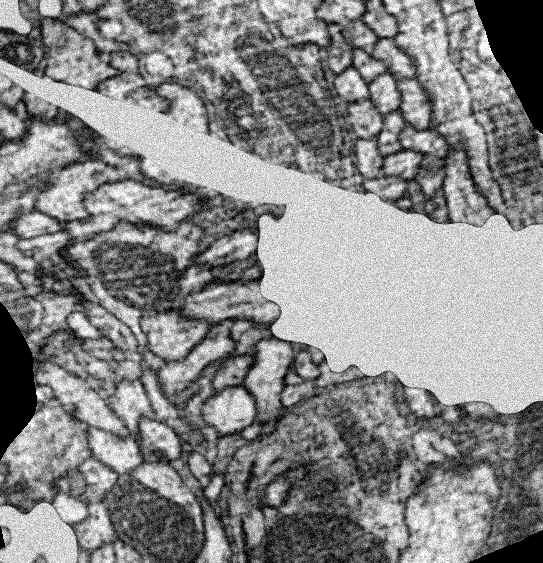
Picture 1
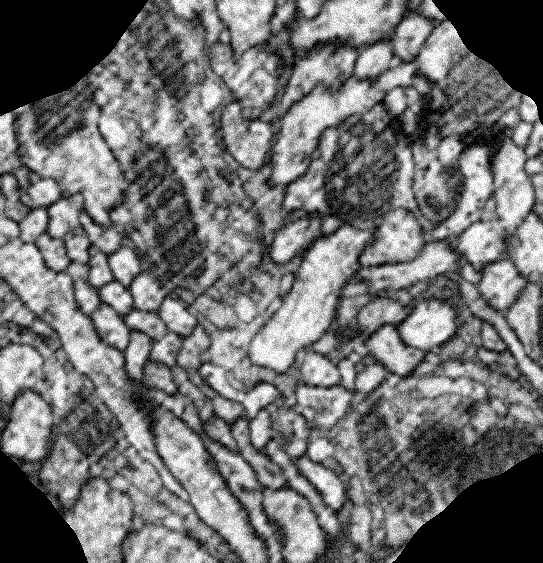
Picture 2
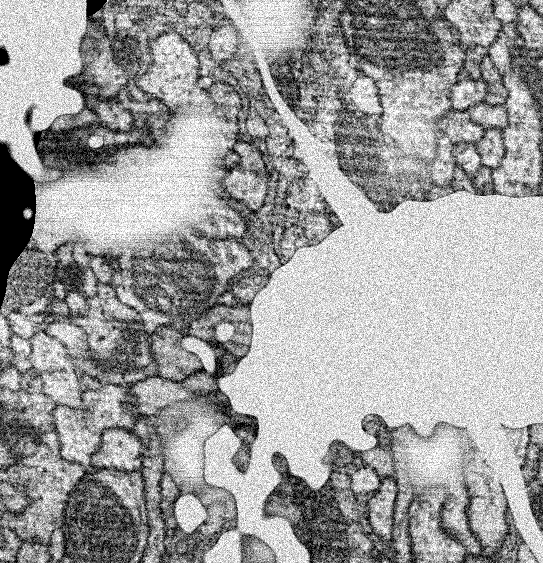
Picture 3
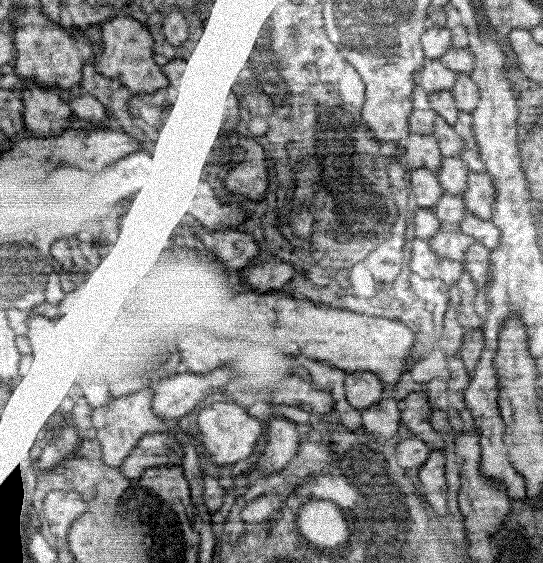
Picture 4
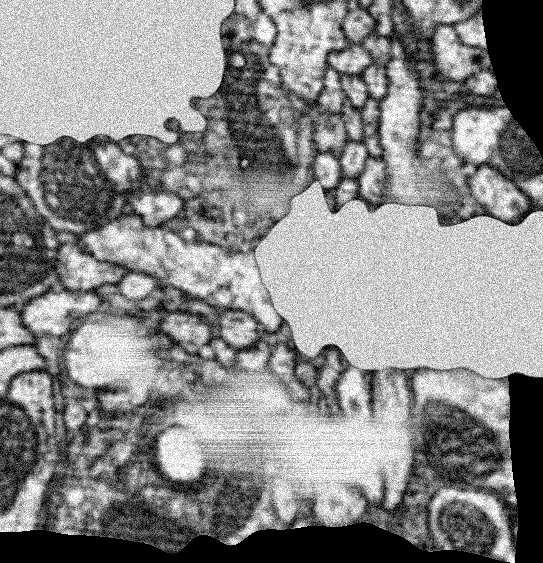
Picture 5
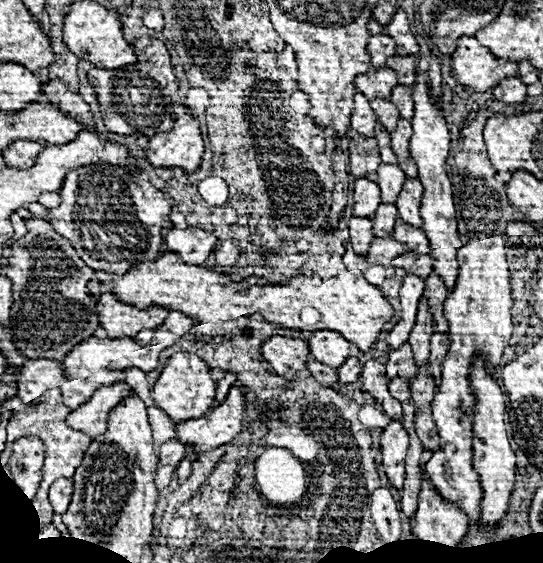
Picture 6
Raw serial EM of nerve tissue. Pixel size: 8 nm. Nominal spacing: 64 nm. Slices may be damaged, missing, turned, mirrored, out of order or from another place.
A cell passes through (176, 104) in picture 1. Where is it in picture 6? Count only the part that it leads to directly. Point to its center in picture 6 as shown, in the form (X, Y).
(182, 147)

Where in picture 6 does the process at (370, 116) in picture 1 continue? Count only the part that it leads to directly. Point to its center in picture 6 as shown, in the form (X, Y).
(367, 195)

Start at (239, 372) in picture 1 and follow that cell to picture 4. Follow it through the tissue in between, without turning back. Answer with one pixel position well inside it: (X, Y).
(295, 391)

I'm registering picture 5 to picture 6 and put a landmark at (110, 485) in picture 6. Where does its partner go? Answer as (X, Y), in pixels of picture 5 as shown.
(9, 449)

